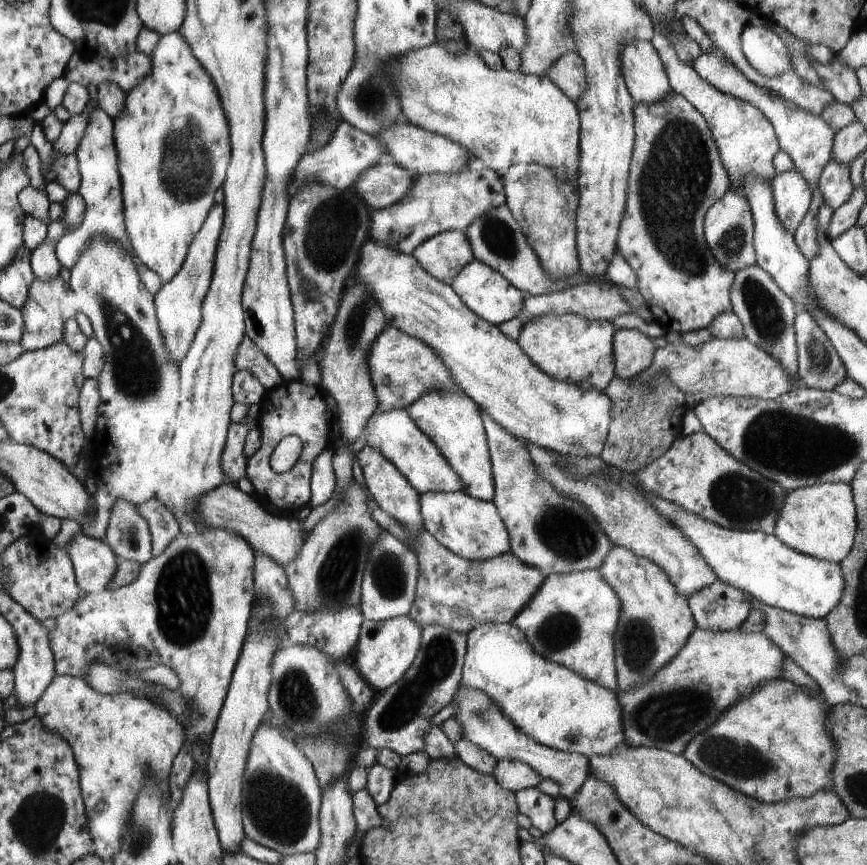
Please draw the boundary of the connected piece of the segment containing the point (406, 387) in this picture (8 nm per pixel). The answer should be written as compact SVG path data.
M390 325L384 327L376 340L373 340L371 352L367 354L367 369L378 399L376 415L392 409L405 409L432 389L454 389L464 393L454 382L446 365L429 346Z

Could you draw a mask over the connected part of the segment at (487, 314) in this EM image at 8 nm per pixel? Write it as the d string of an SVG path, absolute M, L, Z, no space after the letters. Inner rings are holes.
M474 260L467 264L456 275L451 287L475 315L497 327L502 322L518 318L523 311L526 294L512 286L499 272L492 270L487 264L482 264L480 261Z

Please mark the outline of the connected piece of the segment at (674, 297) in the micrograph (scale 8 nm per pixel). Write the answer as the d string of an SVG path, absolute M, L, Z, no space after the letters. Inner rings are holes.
M668 91L668 94L664 95L663 98L664 99L657 100L652 104L635 102L633 108L635 145L629 168L629 177L627 178L627 203L616 244L617 250L624 257L624 260L632 267L632 270L634 270L638 277L639 291L652 313L653 322L664 327L667 332L685 333L686 331L706 328L713 321L713 318L717 317L719 314L733 312L730 300L730 289L734 282L734 274L728 272L728 269L725 269L721 264L717 263L717 260L709 251L703 235L703 220L705 219L705 214L716 201L719 201L725 195L725 192L729 191L730 181L723 167L710 125L706 118L704 118L704 115L698 112L688 100L677 92Z

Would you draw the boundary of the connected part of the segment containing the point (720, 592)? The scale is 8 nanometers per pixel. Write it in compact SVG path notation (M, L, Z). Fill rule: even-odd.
M716 579L687 598L698 629L733 631L745 622L752 610L739 588Z

